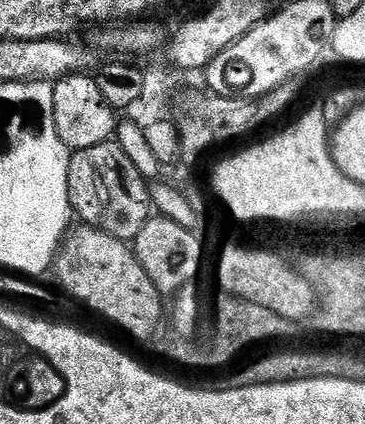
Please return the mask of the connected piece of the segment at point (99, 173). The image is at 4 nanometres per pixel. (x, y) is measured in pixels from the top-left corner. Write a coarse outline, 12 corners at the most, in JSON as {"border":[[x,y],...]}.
{"border":[[117,143],[77,150],[68,187],[87,226],[144,225],[143,177]]}

